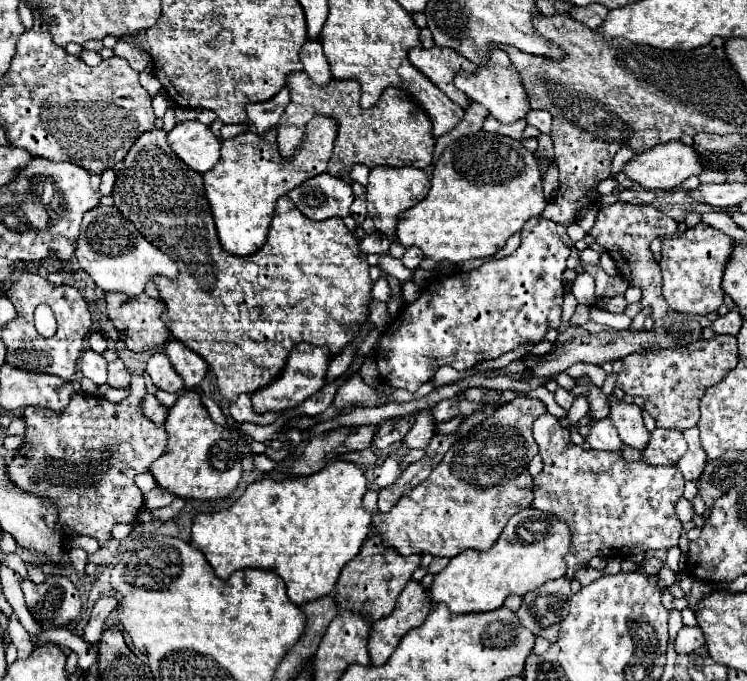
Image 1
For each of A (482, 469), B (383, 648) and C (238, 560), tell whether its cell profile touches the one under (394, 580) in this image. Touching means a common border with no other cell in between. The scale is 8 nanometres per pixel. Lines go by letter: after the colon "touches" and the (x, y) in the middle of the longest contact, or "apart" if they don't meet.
A: touches (394, 548)
B: touches (382, 616)
C: touches (348, 562)

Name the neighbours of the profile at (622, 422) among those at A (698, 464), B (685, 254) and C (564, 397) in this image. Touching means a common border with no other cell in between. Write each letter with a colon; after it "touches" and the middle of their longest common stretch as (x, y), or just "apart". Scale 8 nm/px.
A: apart
B: apart
C: apart

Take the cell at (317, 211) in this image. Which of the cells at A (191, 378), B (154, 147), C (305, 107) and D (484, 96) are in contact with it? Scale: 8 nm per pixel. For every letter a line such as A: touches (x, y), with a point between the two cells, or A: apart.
A: apart
B: touches (307, 216)
C: touches (334, 174)
D: apart

